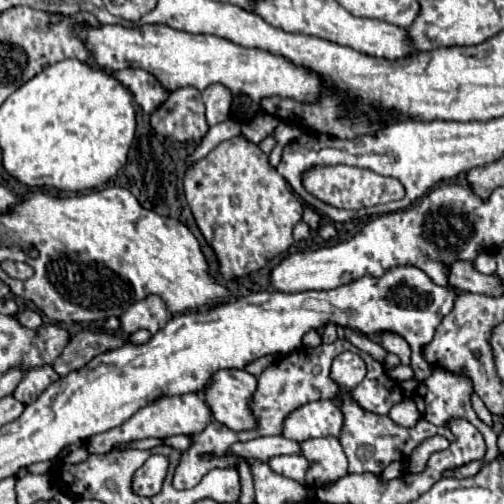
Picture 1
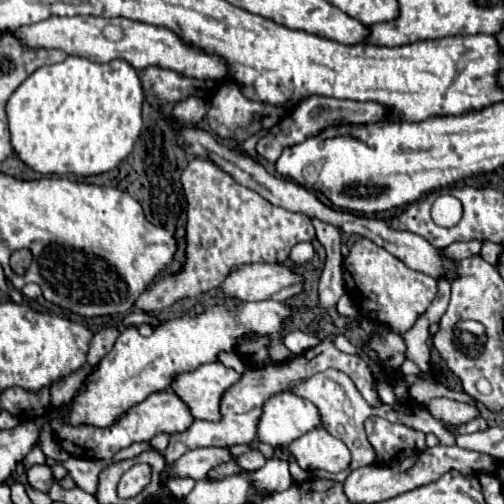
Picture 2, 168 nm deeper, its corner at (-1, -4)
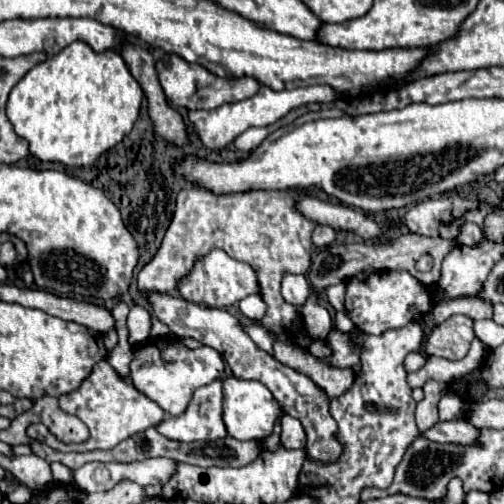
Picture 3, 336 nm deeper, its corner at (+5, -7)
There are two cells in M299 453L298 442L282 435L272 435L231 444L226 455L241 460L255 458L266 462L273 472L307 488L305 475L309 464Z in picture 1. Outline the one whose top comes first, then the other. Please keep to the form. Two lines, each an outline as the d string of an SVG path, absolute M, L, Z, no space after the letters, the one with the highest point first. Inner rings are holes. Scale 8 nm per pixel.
M282 435L260 436L253 440L238 441L228 447L226 455L235 458L255 458L262 462L281 455L299 455L300 447L295 440L289 440Z
M301 455L276 456L274 459L267 460L266 464L270 465L270 469L273 469L273 472L298 482L298 484L307 488L305 475L309 468L309 464L306 458Z

